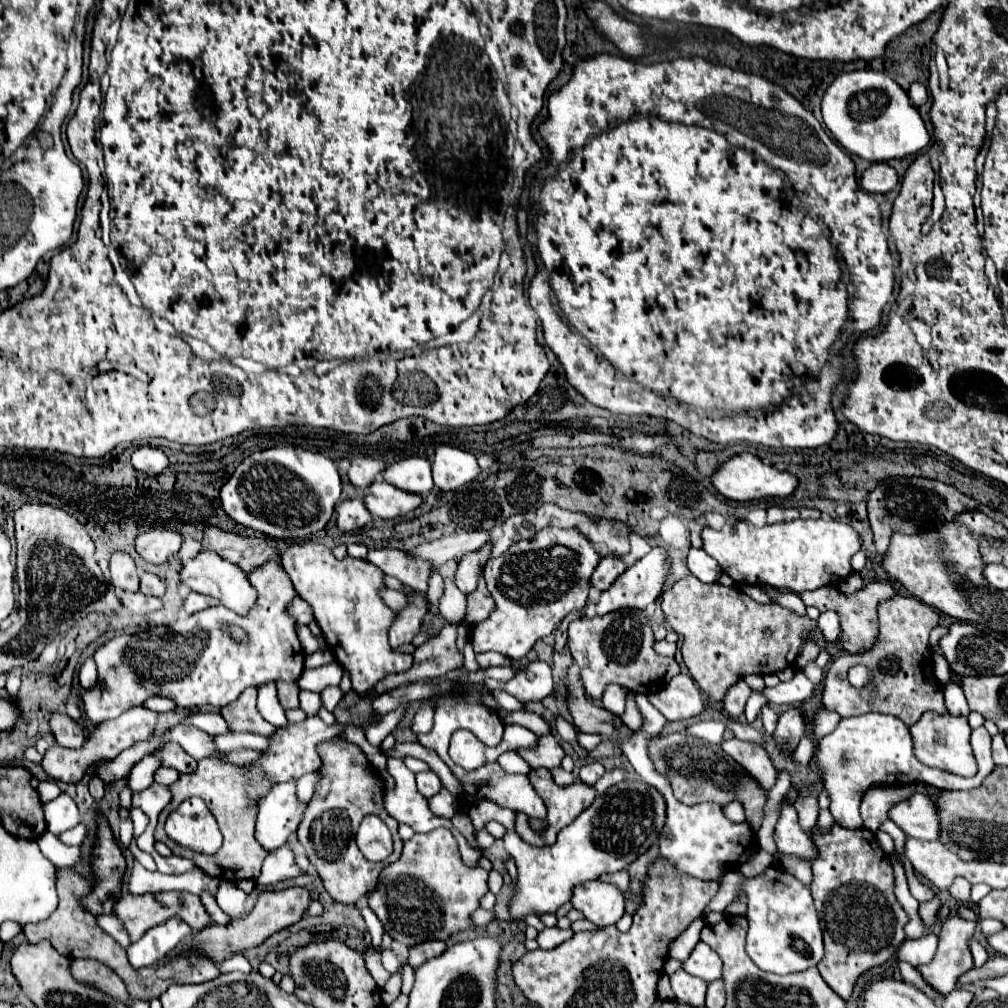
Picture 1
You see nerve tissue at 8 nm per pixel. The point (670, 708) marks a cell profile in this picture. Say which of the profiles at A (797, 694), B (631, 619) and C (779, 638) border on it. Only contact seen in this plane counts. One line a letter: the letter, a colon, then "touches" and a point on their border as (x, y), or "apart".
A: apart
B: touches (671, 678)
C: touches (700, 689)

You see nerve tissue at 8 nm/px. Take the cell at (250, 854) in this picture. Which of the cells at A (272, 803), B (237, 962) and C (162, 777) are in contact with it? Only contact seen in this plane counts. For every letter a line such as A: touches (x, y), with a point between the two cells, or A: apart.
A: touches (254, 835)
B: apart
C: touches (175, 780)

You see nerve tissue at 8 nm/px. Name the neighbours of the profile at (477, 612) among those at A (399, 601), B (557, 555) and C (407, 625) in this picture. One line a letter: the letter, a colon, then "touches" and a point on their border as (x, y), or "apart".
A: apart
B: touches (492, 598)
C: apart

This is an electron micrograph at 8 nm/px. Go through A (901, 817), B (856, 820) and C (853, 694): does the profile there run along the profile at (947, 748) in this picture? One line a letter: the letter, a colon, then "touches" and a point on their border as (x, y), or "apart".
A: apart
B: touches (941, 768)
C: touches (924, 712)

